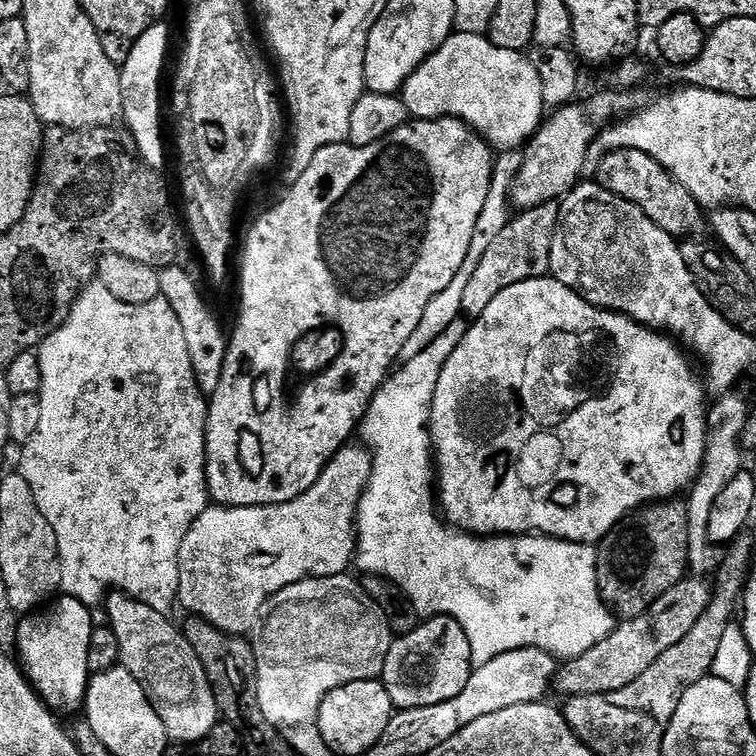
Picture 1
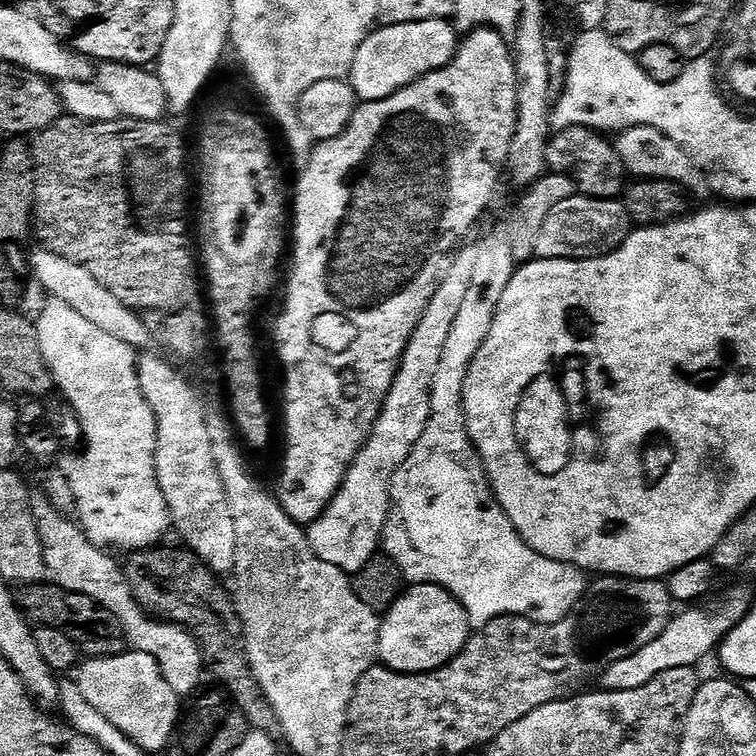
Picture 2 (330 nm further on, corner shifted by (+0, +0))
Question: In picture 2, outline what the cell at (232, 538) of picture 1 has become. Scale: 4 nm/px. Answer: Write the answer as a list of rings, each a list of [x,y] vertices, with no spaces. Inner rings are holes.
[[[461,247],[453,255],[450,270],[441,280],[430,306],[424,311],[424,316],[418,322],[406,346],[404,356],[400,359],[400,369],[394,378],[394,386],[386,398],[384,408],[380,411],[380,417],[376,419],[376,425],[368,435],[362,450],[348,467],[348,473],[344,475],[344,481],[337,490],[336,497],[314,523],[307,525],[308,541],[314,554],[318,554],[322,562],[330,562],[330,566],[338,566],[338,570],[343,572],[355,574],[358,570],[362,570],[362,566],[366,566],[366,562],[370,562],[370,558],[377,555],[381,547],[388,506],[392,503],[392,475],[400,469],[402,462],[406,462],[406,458],[410,458],[410,454],[416,449],[418,438],[422,438],[426,430],[426,422],[432,413],[434,374],[438,374],[438,362],[442,362],[442,346],[446,346],[446,338],[450,338],[450,330],[454,330],[454,320],[458,318],[458,310],[462,310],[462,302],[466,302],[466,294],[474,282],[474,266],[478,266],[478,254],[475,247],[468,247]]]

